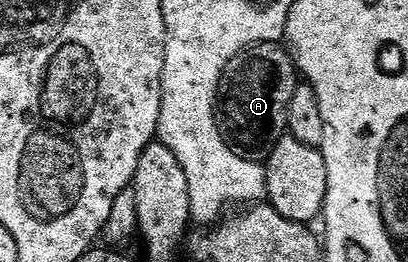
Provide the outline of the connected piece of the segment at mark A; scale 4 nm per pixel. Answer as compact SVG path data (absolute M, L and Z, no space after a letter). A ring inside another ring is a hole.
M274 42L248 47L229 60L215 93L215 123L225 144L241 160L262 163L271 157L275 145L287 134L289 100L296 85L297 67L290 53Z

